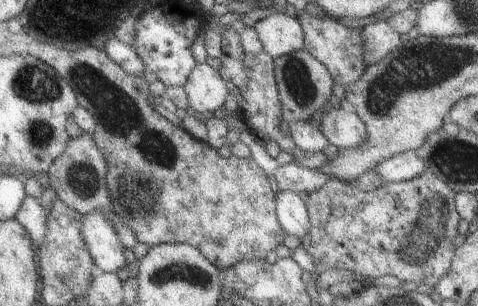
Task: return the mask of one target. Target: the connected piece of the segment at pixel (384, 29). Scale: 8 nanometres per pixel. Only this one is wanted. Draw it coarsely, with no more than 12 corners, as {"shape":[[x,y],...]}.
{"shape":[[386,20],[363,27],[363,58],[379,62],[404,43]]}

